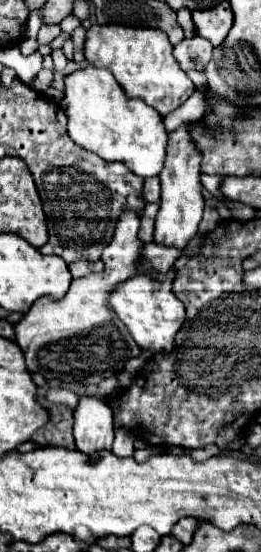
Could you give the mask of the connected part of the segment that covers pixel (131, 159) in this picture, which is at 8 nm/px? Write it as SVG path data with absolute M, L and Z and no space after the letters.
M100 67L78 69L64 79L64 113L68 115L68 135L80 147L100 155L106 161L122 161L140 177L152 177L162 171L168 135L162 117L140 99L128 99L110 71Z

